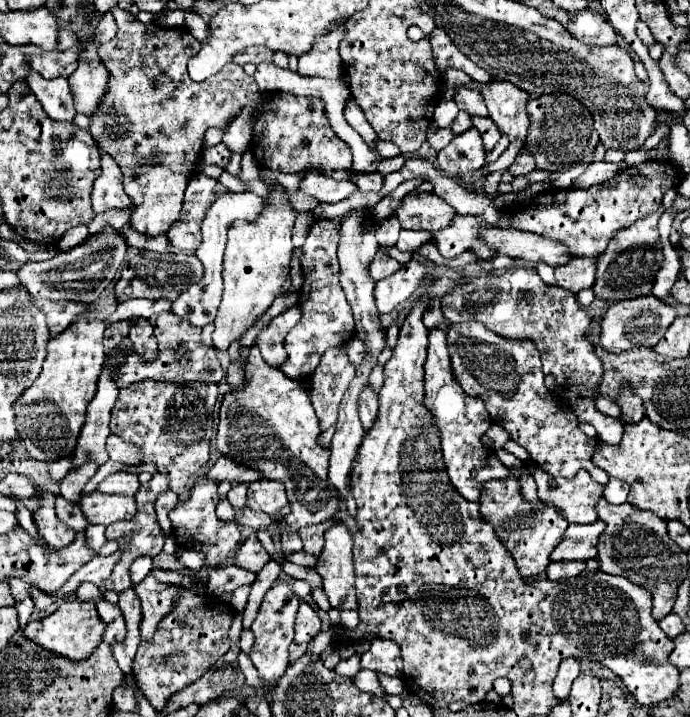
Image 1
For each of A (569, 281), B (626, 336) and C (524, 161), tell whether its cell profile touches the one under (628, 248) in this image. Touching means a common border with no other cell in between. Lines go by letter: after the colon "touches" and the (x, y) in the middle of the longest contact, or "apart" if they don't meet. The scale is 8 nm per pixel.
A: touches (595, 273)
B: touches (631, 298)
C: apart

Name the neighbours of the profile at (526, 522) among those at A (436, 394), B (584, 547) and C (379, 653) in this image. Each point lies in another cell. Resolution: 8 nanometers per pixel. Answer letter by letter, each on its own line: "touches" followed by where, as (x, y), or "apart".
A: touches (490, 480)
B: touches (559, 541)
C: apart

